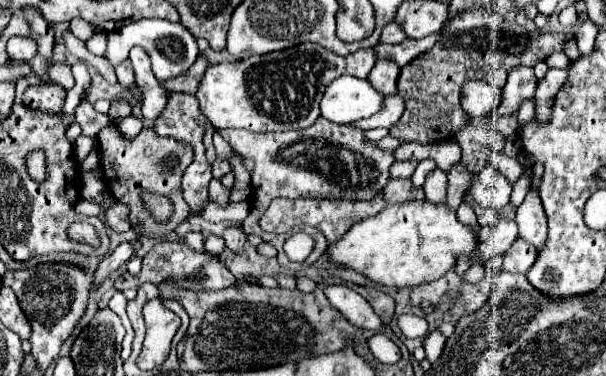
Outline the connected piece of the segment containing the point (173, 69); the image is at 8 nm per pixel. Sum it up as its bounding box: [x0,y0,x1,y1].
[105,19,199,81]

